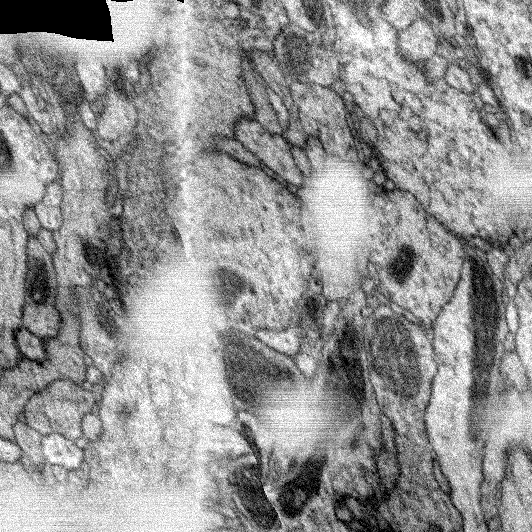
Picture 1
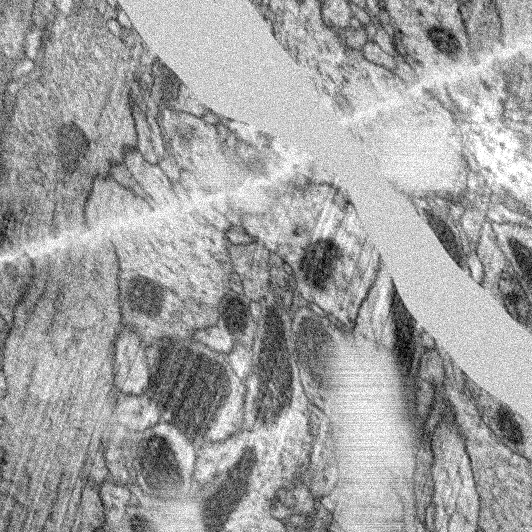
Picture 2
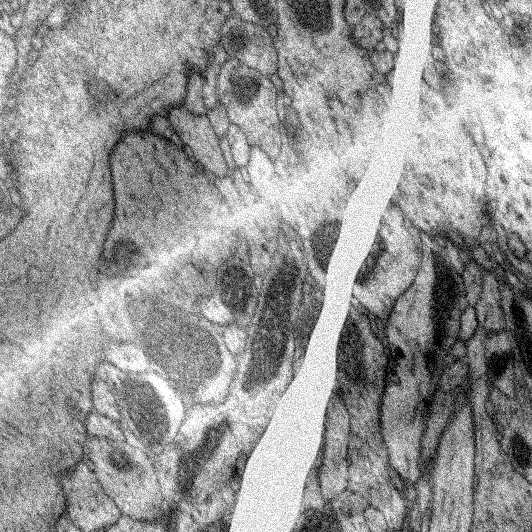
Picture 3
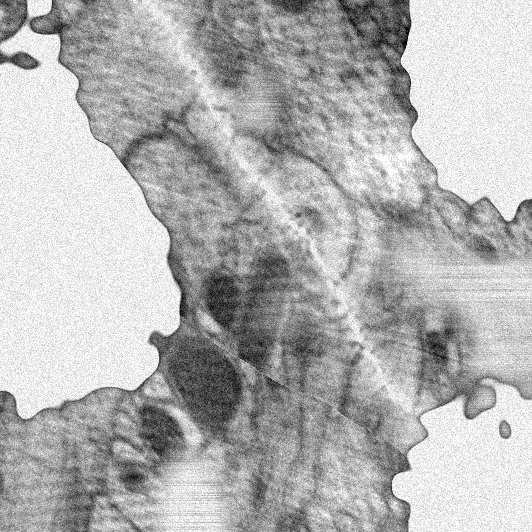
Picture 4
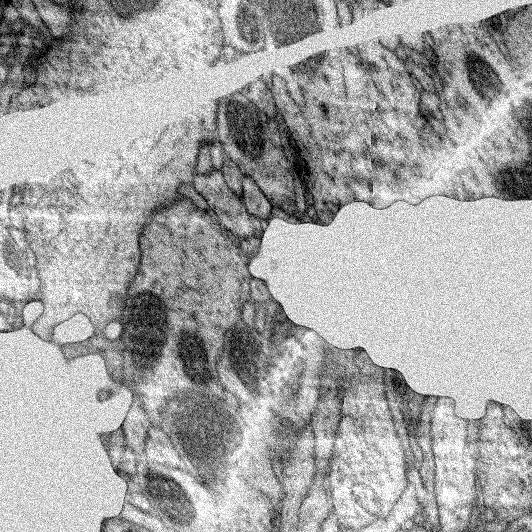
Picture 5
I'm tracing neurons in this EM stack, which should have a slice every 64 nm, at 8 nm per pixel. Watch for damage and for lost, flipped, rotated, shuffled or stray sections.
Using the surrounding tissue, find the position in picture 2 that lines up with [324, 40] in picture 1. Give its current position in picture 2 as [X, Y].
[264, 2]

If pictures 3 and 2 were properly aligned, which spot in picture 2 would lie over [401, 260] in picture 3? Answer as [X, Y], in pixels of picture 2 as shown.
[355, 259]

